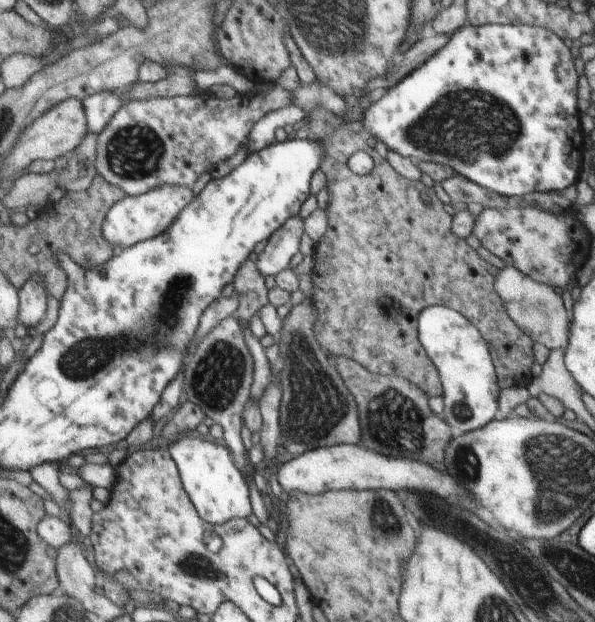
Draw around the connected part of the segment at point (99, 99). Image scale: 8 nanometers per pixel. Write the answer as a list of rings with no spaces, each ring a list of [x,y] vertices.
[[[100,92],[94,94],[93,96],[87,97],[83,99],[83,109],[85,109],[85,115],[87,115],[87,135],[85,135],[85,139],[89,137],[89,135],[98,135],[101,132],[105,125],[108,124],[110,120],[112,120],[112,116],[121,108],[121,98],[120,92]]]

